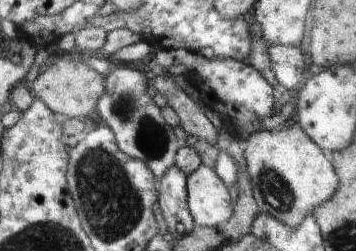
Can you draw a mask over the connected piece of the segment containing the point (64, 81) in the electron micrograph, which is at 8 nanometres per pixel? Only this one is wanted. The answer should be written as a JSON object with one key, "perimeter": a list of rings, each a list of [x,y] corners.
{"perimeter":[[[64,57],[38,76],[33,84],[33,92],[62,118],[71,117],[84,120],[86,116],[99,110],[99,102],[102,96],[107,94],[106,81],[104,76],[90,64]]]}

